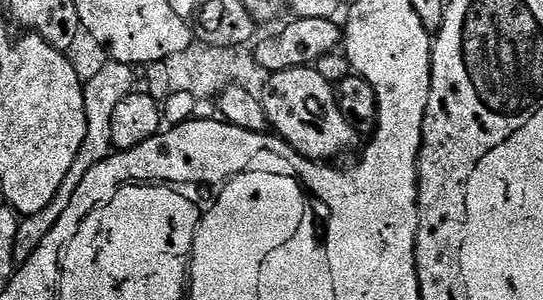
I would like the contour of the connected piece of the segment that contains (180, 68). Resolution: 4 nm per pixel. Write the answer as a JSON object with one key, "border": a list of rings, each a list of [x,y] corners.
{"border":[[[194,44],[187,50],[171,54],[162,62],[154,62],[146,67],[145,72],[150,96],[160,102],[177,92],[189,92],[201,100],[204,99],[205,91],[224,87],[226,82],[249,84],[252,83],[251,80],[259,76],[261,78],[263,74],[250,47],[213,47],[204,44]]]}

